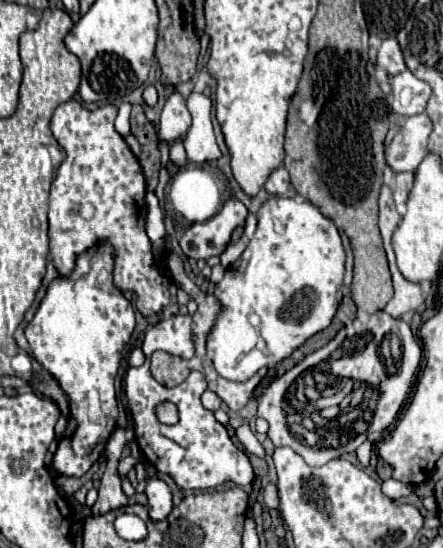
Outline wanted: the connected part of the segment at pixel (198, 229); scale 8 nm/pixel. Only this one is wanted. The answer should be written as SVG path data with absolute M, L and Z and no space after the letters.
M227 200L223 208L209 220L193 224L181 238L181 250L187 258L207 260L219 256L229 240L233 230L239 224L245 224L247 208L239 200Z

